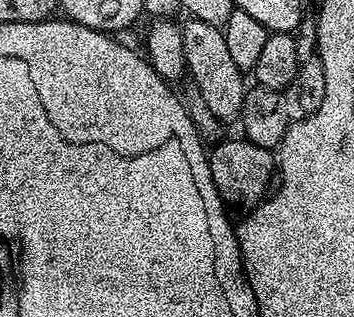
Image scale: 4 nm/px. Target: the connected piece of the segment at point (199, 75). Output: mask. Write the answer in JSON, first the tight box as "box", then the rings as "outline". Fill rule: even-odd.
{"box":[181,17,248,123],"outline":[[[196,17],[184,20],[181,25],[181,41],[185,47],[186,72],[191,73],[190,84],[201,91],[205,107],[217,115],[220,123],[227,123],[240,116],[243,111],[243,100],[247,98],[248,86],[243,85],[245,74],[233,63],[225,35],[218,25],[201,23]],[[185,22],[185,23],[184,23]]]}

